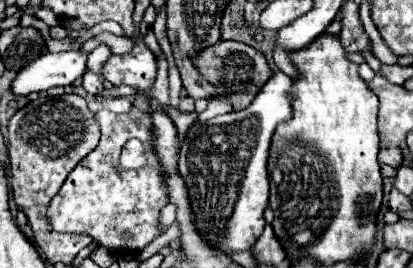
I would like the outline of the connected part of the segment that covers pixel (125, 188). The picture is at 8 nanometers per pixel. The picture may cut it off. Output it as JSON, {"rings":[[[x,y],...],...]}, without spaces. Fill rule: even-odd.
{"rings":[[[132,108],[126,114],[114,114],[110,110],[100,110],[96,112],[96,122],[100,126],[100,142],[94,152],[90,152],[86,158],[82,158],[76,168],[68,174],[66,182],[58,190],[58,194],[52,198],[48,206],[48,220],[56,232],[72,232],[72,234],[84,234],[94,240],[94,244],[104,246],[114,252],[140,252],[146,248],[154,238],[162,234],[162,224],[160,224],[160,210],[170,202],[168,200],[168,186],[166,182],[166,172],[162,168],[160,156],[154,150],[154,128],[152,128],[152,114],[142,112],[138,108]],[[138,138],[144,142],[144,150],[148,154],[148,164],[138,170],[122,170],[120,168],[120,152],[126,140]],[[128,230],[132,232],[130,240],[122,240],[120,234]]]}

